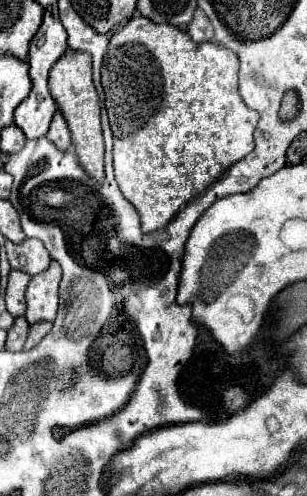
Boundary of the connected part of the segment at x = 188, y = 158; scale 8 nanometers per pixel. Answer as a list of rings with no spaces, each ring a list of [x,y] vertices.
[[[132,17],[130,21],[126,21],[110,39],[104,61],[102,61],[102,87],[106,93],[106,109],[108,109],[108,117],[110,117],[110,125],[112,125],[112,133],[114,133],[114,171],[116,171],[116,181],[120,185],[122,195],[136,207],[136,211],[140,213],[142,219],[142,231],[144,233],[152,233],[156,229],[166,227],[174,215],[186,205],[190,203],[196,195],[200,195],[202,191],[206,191],[214,181],[218,181],[222,177],[222,173],[226,169],[230,169],[234,163],[238,163],[242,157],[246,157],[252,149],[254,149],[254,129],[258,123],[258,113],[248,109],[242,101],[242,97],[238,95],[238,57],[236,53],[232,53],[230,49],[216,45],[216,43],[196,43],[190,39],[190,35],[174,25],[158,25],[152,23],[146,17]]]

